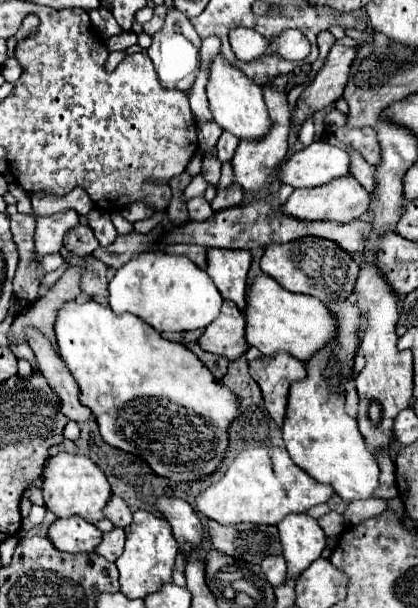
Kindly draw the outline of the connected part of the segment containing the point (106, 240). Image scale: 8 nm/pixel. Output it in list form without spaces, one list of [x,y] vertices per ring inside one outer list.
[[[100,209],[90,211],[88,221],[90,221],[90,227],[102,247],[108,247],[116,239],[116,229],[114,229],[110,215],[106,211],[100,211]]]

